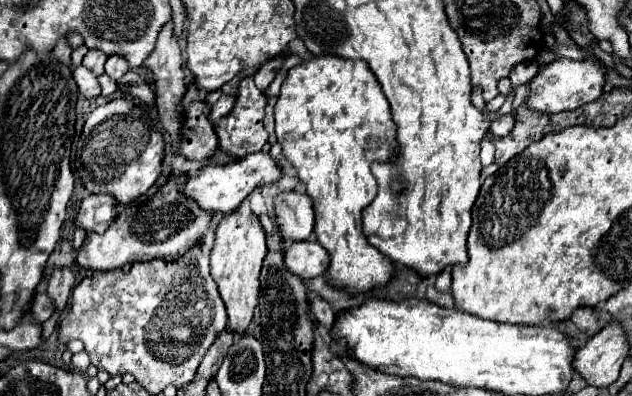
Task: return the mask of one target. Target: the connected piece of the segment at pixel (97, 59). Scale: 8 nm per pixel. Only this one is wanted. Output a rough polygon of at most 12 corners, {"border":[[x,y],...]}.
{"border":[[88,50],[82,66],[94,72],[104,74],[106,54],[98,50]]}

